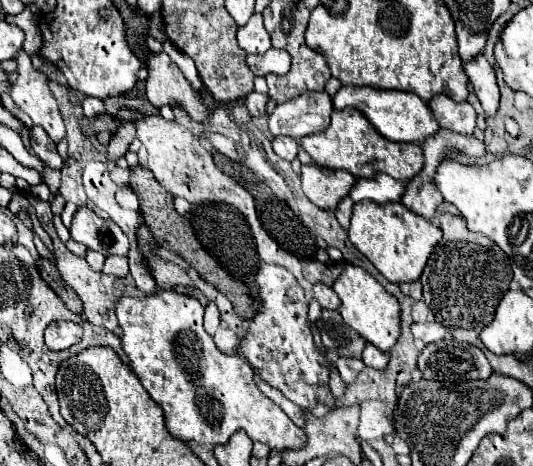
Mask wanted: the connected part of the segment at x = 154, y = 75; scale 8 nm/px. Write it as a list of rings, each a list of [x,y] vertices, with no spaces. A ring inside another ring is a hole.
[[[148,54],[148,72],[150,76],[146,82],[146,98],[152,106],[160,108],[176,100],[184,106],[192,120],[204,124],[210,118],[210,112],[200,94],[192,88],[192,84],[184,78],[168,54]]]

